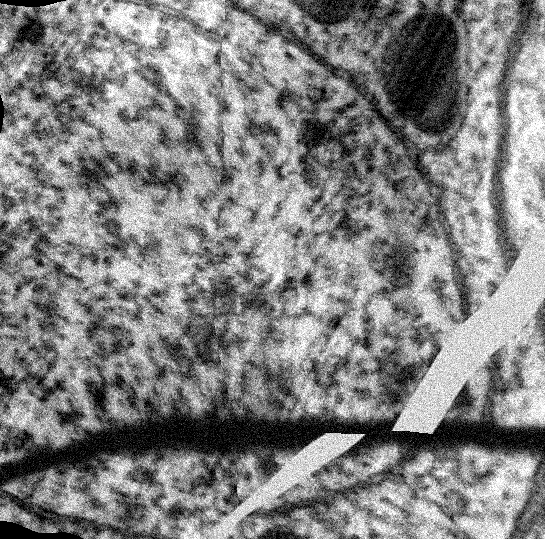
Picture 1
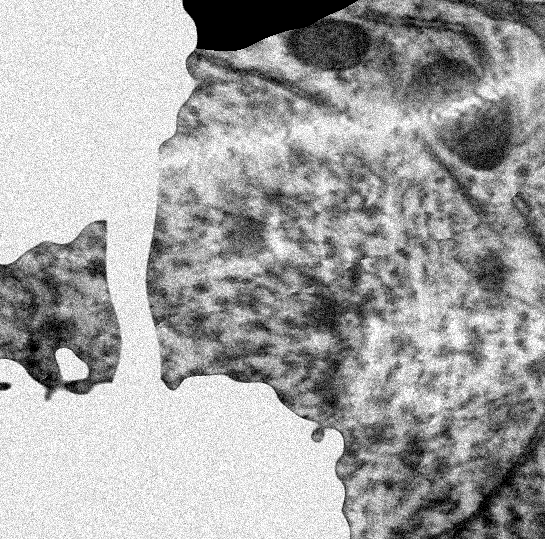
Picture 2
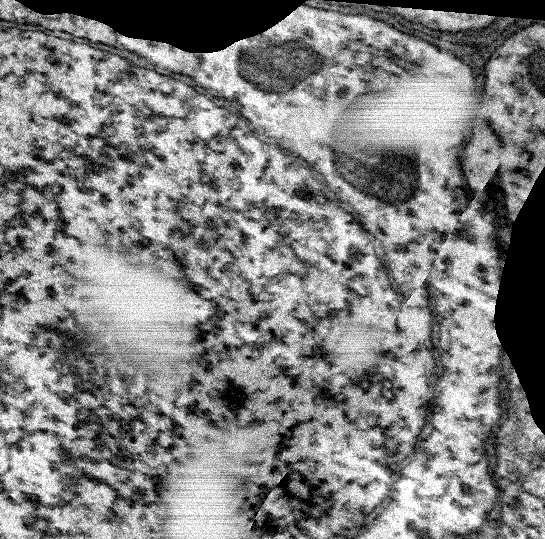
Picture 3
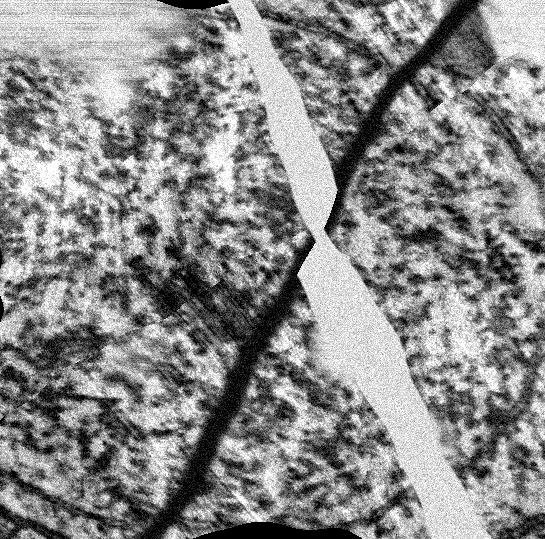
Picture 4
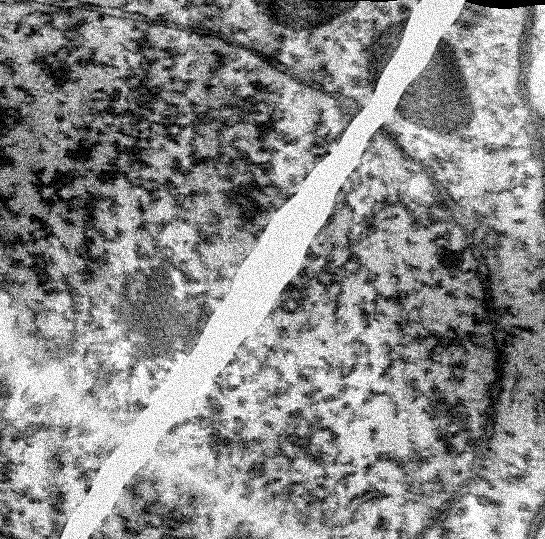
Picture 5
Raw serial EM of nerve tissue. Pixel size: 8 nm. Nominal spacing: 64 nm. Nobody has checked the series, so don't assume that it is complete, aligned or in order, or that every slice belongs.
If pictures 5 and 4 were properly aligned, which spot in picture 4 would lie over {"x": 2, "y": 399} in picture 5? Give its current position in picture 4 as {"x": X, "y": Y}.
{"x": 2, "y": 381}

